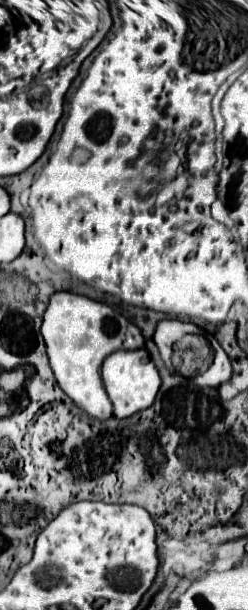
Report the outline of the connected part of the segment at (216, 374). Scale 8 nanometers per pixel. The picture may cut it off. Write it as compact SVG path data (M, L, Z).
M217 344L215 360L207 372L197 376L197 384L205 388L219 388L223 382L229 382L229 380L231 380L231 360L223 352L223 348Z

